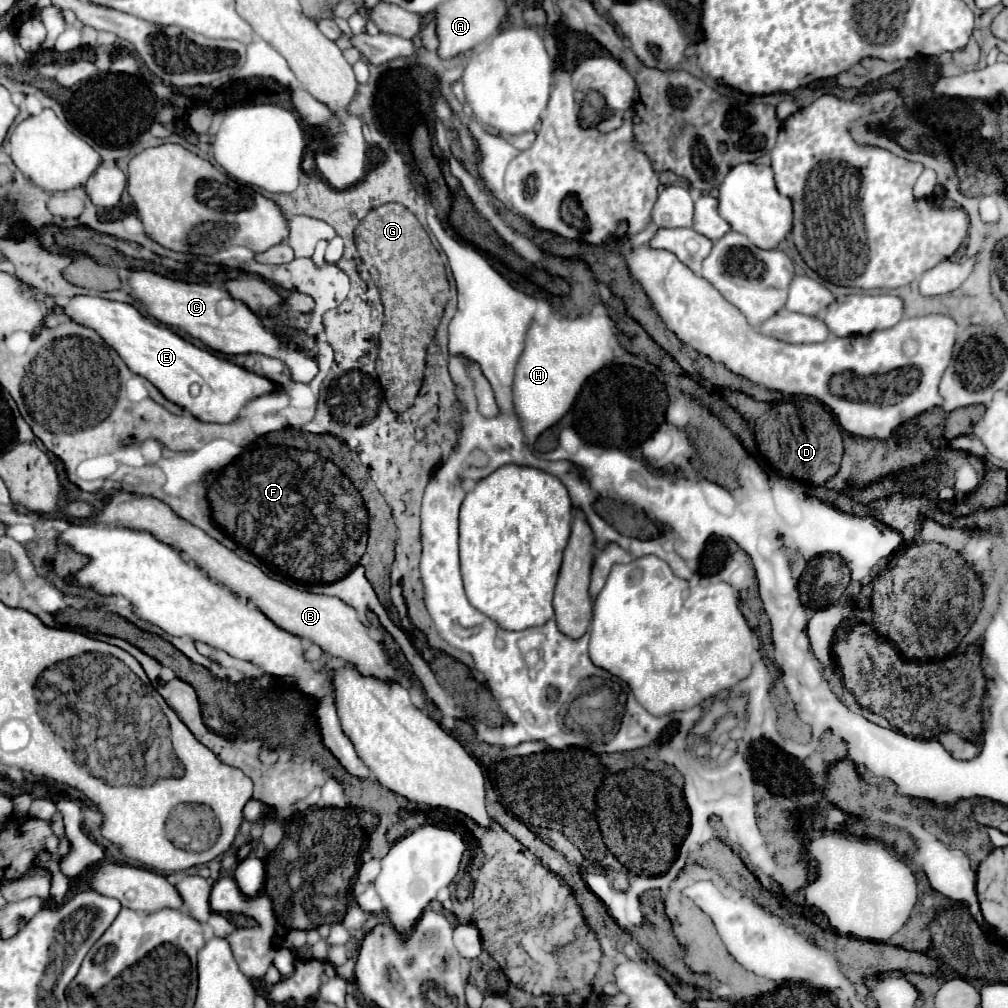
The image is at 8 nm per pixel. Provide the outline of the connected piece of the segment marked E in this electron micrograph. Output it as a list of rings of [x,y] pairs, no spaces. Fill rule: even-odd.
[[[74,295],[60,309],[70,321],[84,327],[92,327],[124,359],[130,371],[146,377],[170,401],[182,405],[200,421],[230,423],[238,417],[240,409],[248,401],[260,395],[268,395],[276,389],[272,381],[250,373],[226,359],[220,359],[210,351],[194,347],[164,325],[152,323],[134,305],[108,301],[94,295]],[[192,385],[200,387],[200,393],[196,397],[190,395]]]

